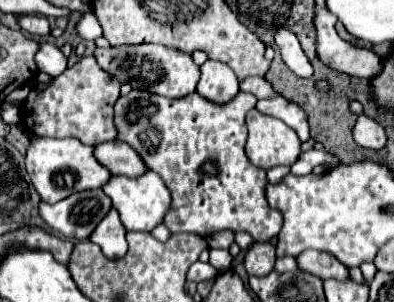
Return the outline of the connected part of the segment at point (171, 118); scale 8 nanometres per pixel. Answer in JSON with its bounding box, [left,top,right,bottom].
[115,89,283,241]

